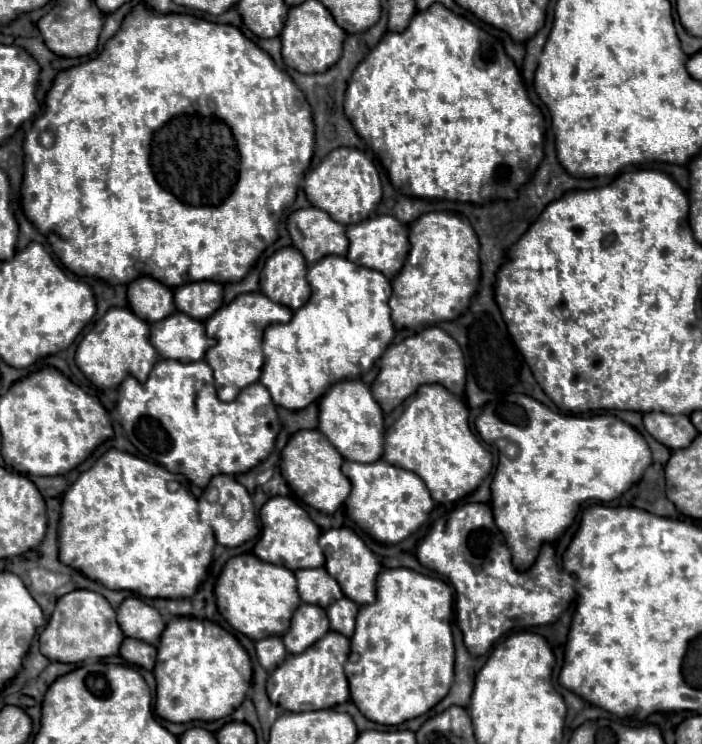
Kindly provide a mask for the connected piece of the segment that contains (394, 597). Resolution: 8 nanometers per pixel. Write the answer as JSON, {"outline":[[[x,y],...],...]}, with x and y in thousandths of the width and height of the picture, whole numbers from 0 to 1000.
{"outline":[[[578,762],[541,767],[536,789],[536,808],[516,813],[510,821],[507,851],[501,853],[501,875],[490,899],[501,942],[516,961],[541,974],[570,974],[613,956],[627,940],[632,940],[647,915],[648,879],[641,845],[644,792],[627,778]]]}

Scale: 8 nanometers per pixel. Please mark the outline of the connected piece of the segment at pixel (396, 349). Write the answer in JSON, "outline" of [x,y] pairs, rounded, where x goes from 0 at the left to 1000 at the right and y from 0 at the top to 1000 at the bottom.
{"outline":[[[607,440],[604,445],[578,453],[567,464],[556,464],[541,483],[541,501],[530,515],[530,531],[547,555],[556,555],[578,534],[584,534],[604,515],[627,515],[641,528],[661,534],[664,493],[655,464],[627,440]]]}

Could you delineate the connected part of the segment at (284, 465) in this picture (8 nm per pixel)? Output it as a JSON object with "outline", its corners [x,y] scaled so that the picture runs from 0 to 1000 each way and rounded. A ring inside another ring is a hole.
{"outline":[[[430,577],[430,579],[419,582],[413,587],[410,598],[405,601],[399,630],[402,630],[402,641],[407,644],[413,657],[436,679],[442,679],[453,687],[462,687],[462,690],[476,690],[499,663],[499,647],[484,633],[487,622],[490,622],[490,617],[479,606],[479,601],[464,590],[462,582],[456,582],[453,577],[442,577],[442,579]]]}

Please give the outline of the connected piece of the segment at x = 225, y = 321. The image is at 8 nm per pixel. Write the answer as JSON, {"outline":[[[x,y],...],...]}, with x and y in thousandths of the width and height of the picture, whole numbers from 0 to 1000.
{"outline":[[[348,394],[339,397],[330,407],[319,410],[291,431],[296,453],[308,456],[308,464],[293,472],[293,488],[305,499],[308,528],[316,539],[333,539],[333,534],[350,523],[350,517],[362,517],[370,512],[376,474],[373,474],[373,445],[385,434],[410,434],[416,429],[416,418],[405,410],[385,405],[376,394]]]}

